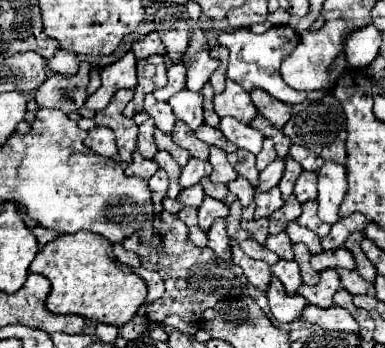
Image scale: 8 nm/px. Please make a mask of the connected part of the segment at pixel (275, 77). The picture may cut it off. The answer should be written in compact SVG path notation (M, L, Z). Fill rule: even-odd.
M273 26L271 30L263 32L263 34L253 34L251 30L233 30L233 32L221 32L217 42L221 46L225 46L229 50L229 68L227 68L227 78L241 84L247 92L251 92L253 88L265 90L267 94L271 94L273 98L285 102L285 104L299 104L307 98L305 92L297 92L291 86L287 86L281 78L279 72L279 64L283 62L283 58L287 58L295 44L299 44L299 34L293 28L287 26Z

